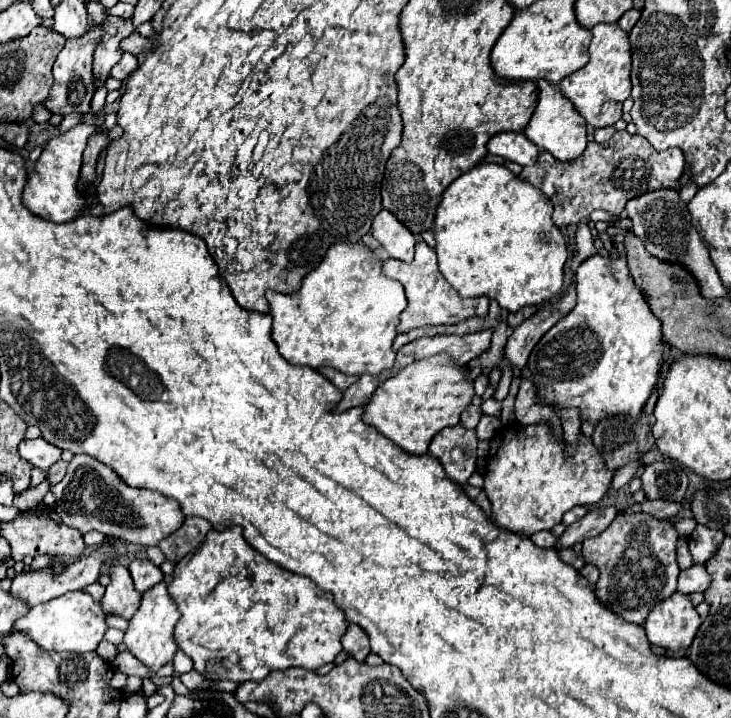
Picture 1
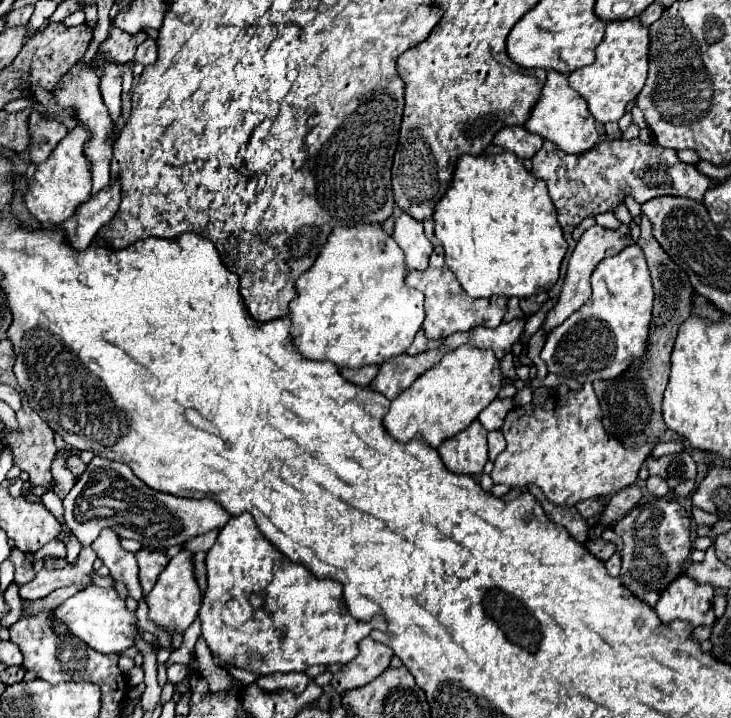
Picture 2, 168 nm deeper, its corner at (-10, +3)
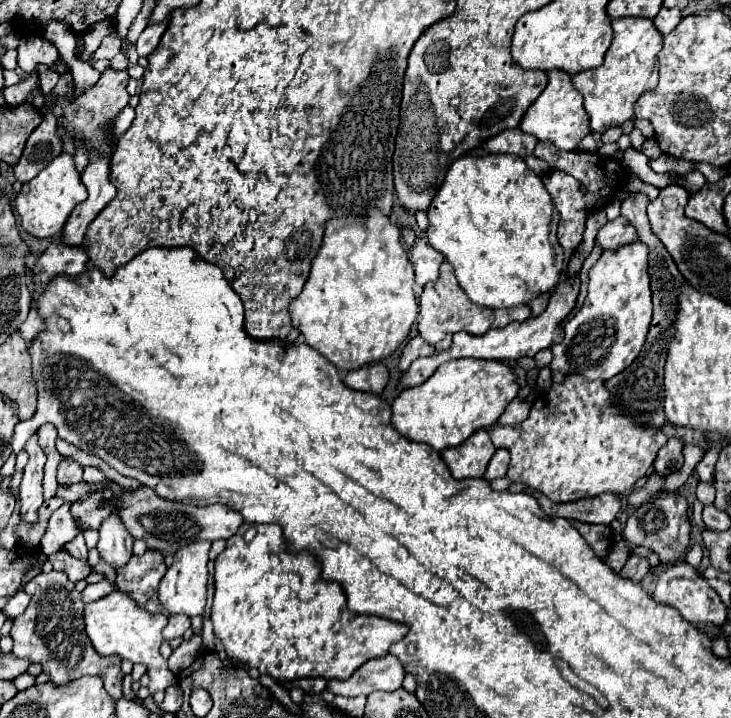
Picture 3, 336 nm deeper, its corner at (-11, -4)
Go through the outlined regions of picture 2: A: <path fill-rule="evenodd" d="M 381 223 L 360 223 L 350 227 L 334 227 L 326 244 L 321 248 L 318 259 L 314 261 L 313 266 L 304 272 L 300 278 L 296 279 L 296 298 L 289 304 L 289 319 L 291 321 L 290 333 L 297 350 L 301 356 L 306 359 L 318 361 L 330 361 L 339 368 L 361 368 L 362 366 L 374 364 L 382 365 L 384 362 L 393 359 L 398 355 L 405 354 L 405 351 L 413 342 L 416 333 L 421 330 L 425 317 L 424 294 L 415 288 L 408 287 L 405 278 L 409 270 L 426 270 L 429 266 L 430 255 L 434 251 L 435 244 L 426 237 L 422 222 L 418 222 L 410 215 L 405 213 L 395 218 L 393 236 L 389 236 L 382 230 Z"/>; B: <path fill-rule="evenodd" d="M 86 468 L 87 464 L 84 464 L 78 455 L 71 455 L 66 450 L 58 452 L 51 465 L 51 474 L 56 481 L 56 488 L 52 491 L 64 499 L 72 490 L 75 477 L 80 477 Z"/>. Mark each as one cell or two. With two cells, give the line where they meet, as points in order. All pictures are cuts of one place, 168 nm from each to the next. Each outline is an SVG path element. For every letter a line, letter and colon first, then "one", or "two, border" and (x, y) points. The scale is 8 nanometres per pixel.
A: two, border (393, 236), (393, 240), (403, 252), (404, 263), (409, 269)
B: two, border (71, 455), (64, 461), (64, 464), (75, 476)

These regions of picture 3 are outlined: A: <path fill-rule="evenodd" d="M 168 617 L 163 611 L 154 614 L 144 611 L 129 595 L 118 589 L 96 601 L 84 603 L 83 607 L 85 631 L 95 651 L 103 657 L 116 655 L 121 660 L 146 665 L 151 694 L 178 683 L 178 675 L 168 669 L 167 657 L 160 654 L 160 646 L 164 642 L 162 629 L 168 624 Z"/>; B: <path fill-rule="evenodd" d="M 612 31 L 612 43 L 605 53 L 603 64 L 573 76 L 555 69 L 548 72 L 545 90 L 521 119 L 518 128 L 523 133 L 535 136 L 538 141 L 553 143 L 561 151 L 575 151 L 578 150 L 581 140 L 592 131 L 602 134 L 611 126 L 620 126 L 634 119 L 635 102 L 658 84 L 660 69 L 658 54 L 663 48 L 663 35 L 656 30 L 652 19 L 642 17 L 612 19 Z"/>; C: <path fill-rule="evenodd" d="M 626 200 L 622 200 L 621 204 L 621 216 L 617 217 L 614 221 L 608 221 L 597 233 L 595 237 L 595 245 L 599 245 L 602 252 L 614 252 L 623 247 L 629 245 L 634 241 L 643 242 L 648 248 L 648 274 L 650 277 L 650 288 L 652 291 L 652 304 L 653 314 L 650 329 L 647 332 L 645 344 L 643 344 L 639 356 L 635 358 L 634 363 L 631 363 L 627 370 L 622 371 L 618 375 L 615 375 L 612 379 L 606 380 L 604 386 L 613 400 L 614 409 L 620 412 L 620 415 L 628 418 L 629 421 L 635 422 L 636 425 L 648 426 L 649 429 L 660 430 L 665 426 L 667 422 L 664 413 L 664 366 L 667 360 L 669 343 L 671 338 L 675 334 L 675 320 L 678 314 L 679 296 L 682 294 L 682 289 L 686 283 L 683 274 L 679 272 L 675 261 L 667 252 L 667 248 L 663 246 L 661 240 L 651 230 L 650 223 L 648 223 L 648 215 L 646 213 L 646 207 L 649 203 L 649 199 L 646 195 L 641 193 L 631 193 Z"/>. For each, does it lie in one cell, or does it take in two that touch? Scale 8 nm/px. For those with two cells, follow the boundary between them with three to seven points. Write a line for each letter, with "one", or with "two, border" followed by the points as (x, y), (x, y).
A: one
B: two, border (572, 76), (572, 86), (583, 99), (583, 107), (588, 115), (589, 126), (592, 130)
C: two, border (621, 216), (633, 227), (638, 239)

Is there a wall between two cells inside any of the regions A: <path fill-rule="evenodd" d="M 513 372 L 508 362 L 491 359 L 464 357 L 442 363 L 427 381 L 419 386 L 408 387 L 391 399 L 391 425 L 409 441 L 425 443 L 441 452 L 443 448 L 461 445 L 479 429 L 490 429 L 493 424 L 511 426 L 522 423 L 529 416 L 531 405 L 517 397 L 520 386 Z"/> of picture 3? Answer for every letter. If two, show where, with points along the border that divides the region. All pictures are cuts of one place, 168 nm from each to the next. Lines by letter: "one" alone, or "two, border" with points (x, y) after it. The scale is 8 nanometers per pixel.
A: two, border (516, 395), (506, 405), (495, 420), (495, 423)

